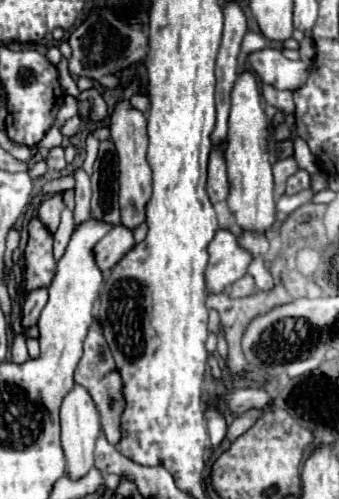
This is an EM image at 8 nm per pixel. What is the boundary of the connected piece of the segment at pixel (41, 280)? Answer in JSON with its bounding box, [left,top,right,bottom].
[24,219,56,291]

